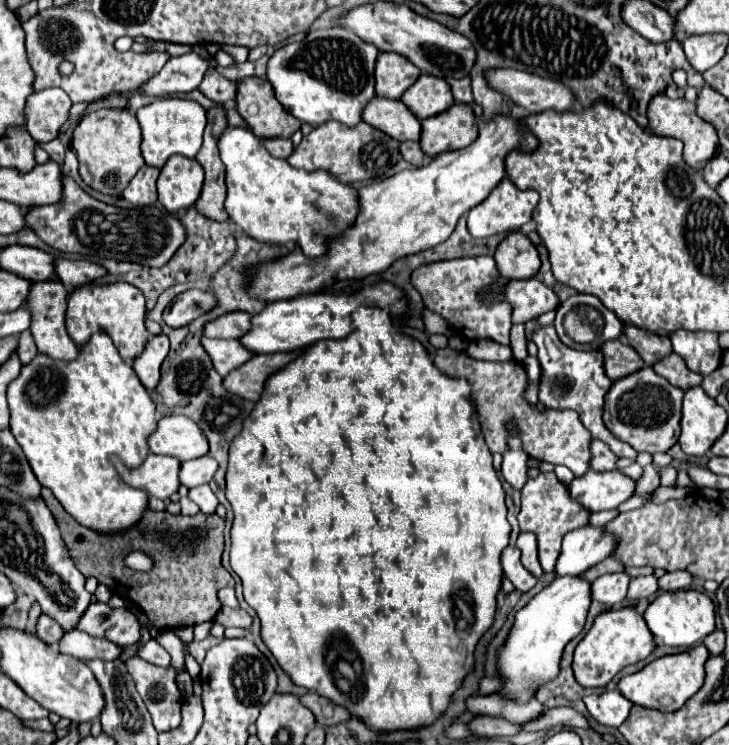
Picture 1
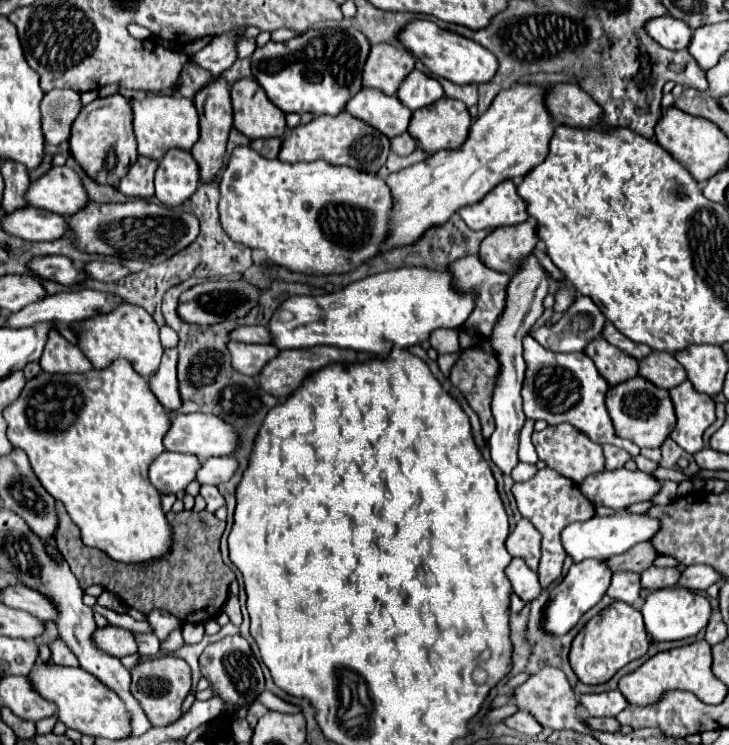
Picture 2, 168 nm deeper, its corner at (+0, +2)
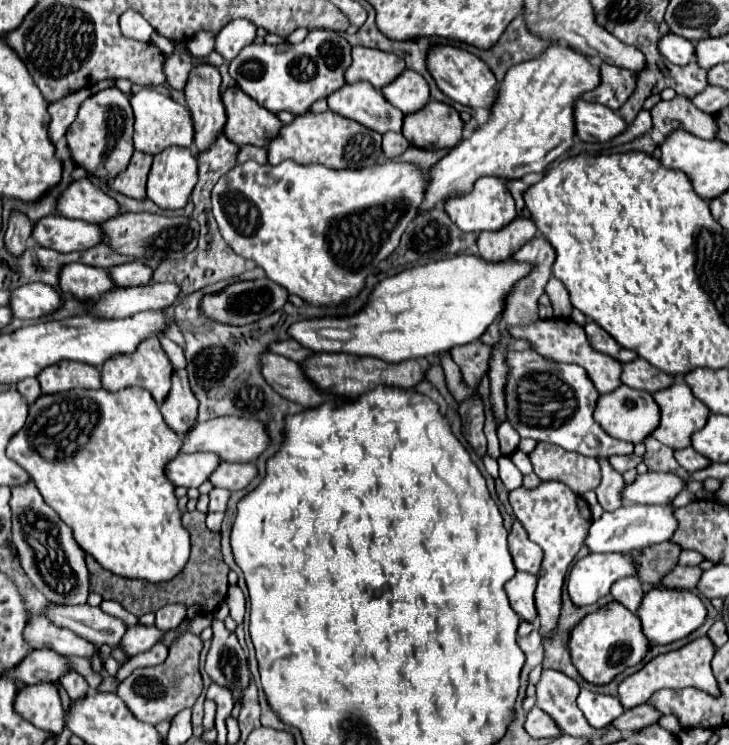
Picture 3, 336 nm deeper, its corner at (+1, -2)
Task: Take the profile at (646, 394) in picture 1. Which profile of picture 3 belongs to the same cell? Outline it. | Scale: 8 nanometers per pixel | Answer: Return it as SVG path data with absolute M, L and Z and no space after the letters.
M619 386L617 390L603 394L597 402L593 416L601 424L601 428L605 428L609 436L625 440L625 442L633 442L633 444L643 442L653 432L653 428L659 424L659 408L653 402L653 396L649 392L633 390L627 386Z

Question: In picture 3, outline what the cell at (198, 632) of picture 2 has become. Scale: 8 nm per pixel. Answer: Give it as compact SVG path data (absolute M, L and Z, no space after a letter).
M181 632L175 638L175 646L169 648L169 658L153 668L137 668L125 678L117 694L133 712L133 716L147 724L159 724L163 720L171 720L179 710L191 708L203 690L203 680L199 674L199 654L203 650L203 642L193 632Z

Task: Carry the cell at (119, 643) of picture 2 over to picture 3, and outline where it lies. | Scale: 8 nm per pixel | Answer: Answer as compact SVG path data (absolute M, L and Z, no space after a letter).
M131 626L127 630L127 636L123 636L123 652L127 652L129 656L135 656L139 652L145 652L149 648L153 648L155 644L159 644L163 640L165 632L159 630L157 626Z

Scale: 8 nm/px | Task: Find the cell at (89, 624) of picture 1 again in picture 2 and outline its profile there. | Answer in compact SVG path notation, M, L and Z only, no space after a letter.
M136 632L134 638L136 638L136 644L138 644L138 654L142 654L144 658L150 658L160 650L160 642L158 642L158 638L154 634Z

